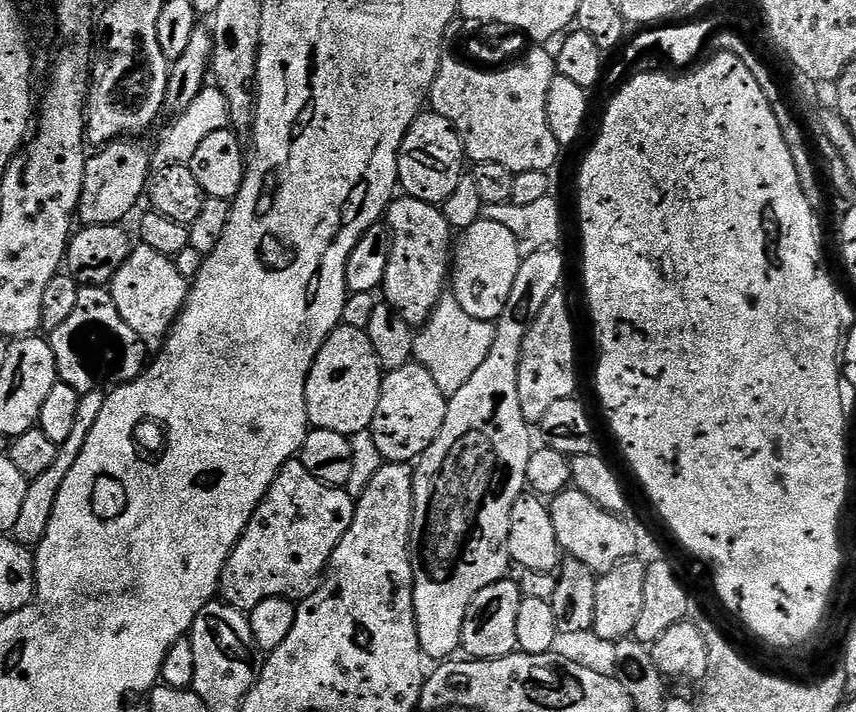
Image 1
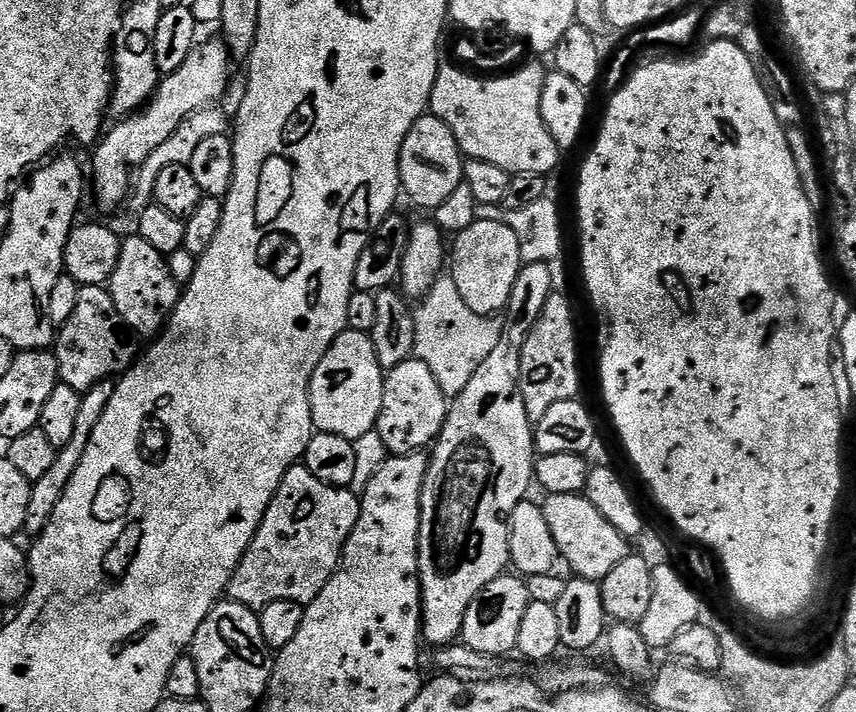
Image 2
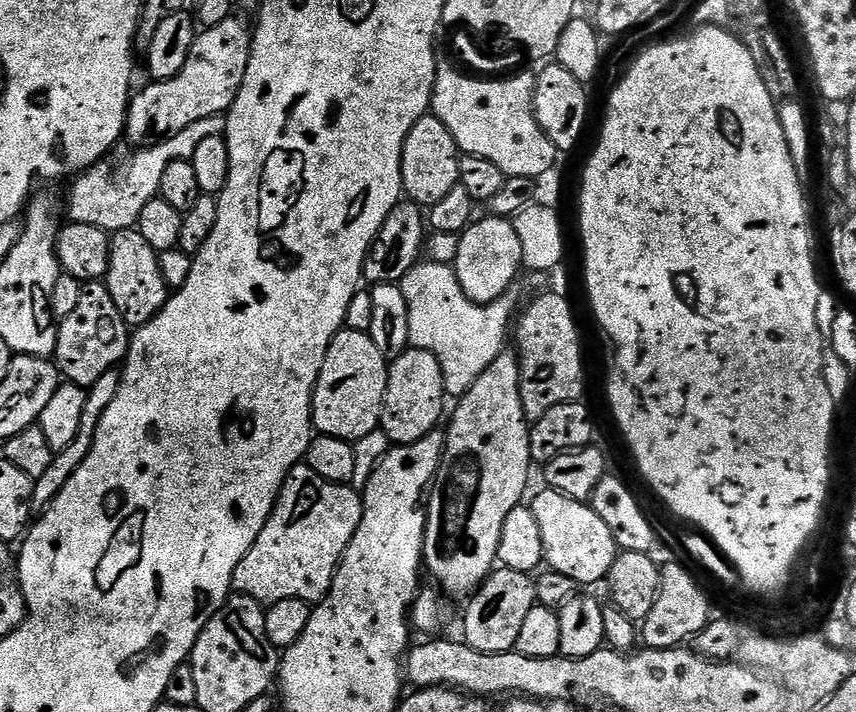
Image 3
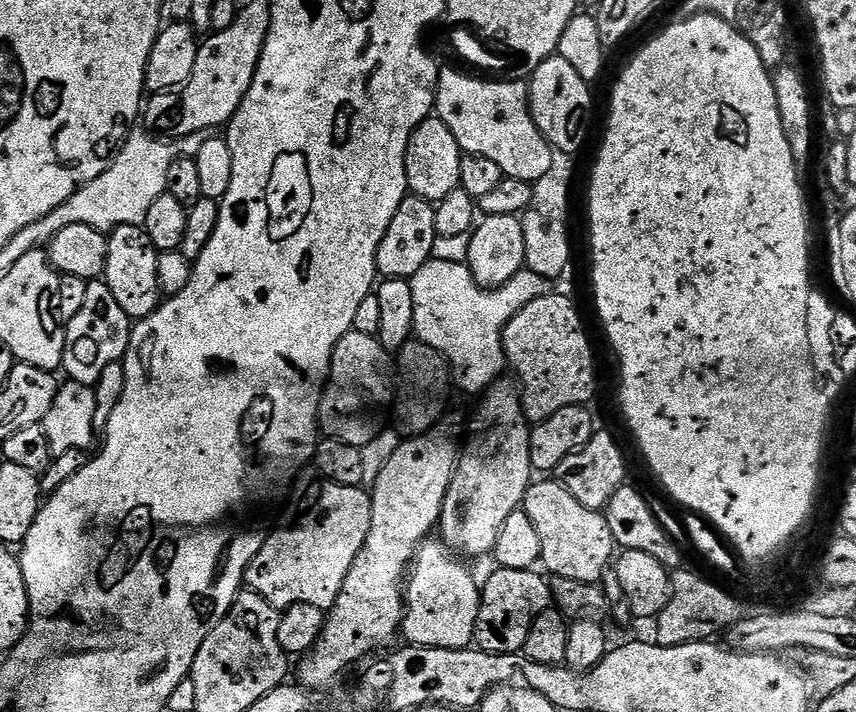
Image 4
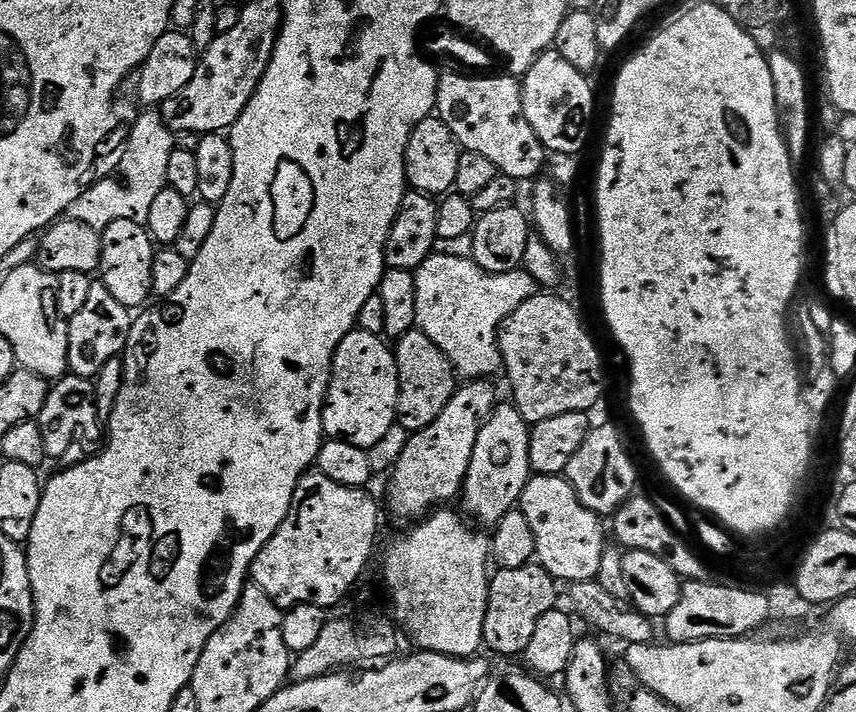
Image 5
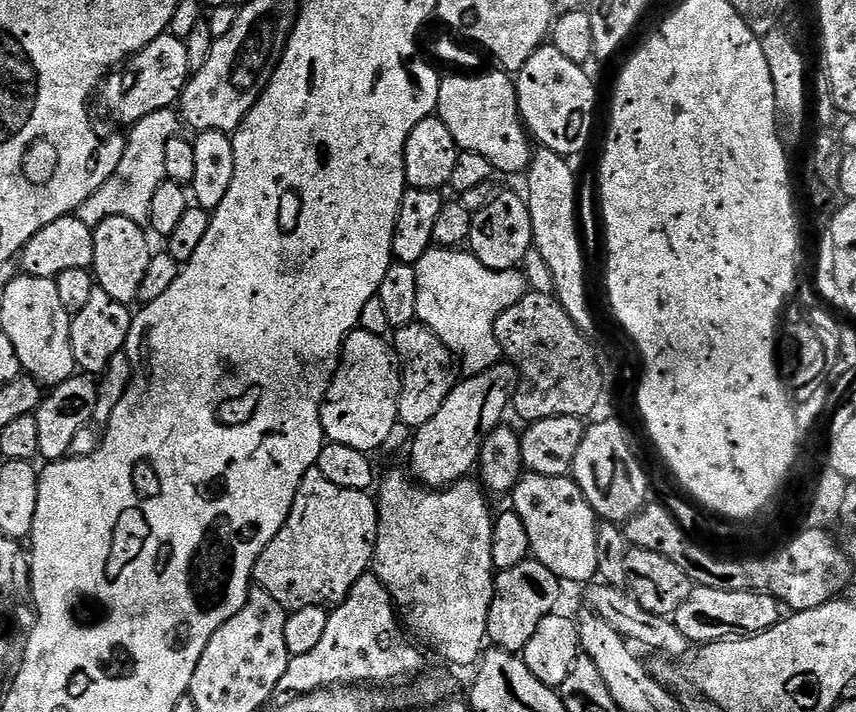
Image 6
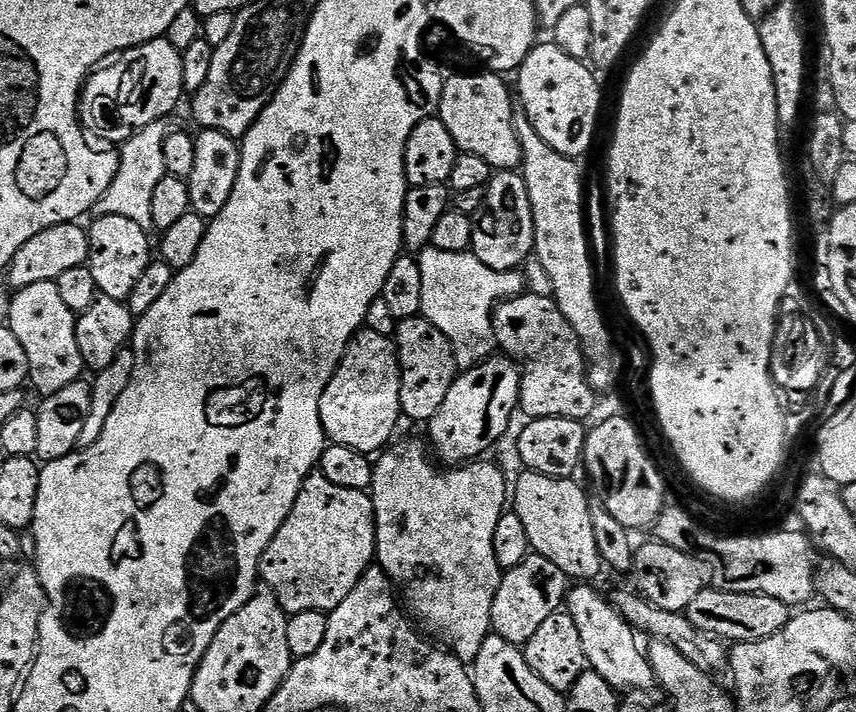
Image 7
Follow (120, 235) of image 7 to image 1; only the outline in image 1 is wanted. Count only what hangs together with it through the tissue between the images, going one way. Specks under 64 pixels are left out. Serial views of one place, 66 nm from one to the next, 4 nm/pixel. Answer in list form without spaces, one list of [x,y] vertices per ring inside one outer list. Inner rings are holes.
[[[137,243],[126,262],[122,262],[118,274],[114,274],[110,291],[114,306],[118,306],[118,314],[122,314],[126,326],[134,328],[137,334],[145,338],[164,338],[172,331],[173,324],[184,309],[189,287],[189,280],[178,274],[178,266],[173,257],[158,254],[158,250],[150,250],[150,246]]]

